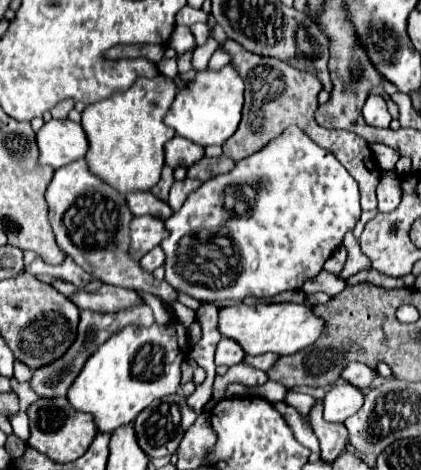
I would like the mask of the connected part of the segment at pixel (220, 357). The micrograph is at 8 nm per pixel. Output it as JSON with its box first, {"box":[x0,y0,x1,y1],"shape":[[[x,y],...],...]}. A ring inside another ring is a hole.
{"box":[215,337,245,365],"shape":[[[223,337],[217,345],[217,353],[215,353],[215,363],[217,365],[235,365],[237,361],[241,361],[245,357],[245,351],[235,343],[235,341],[229,341],[227,337]]]}

